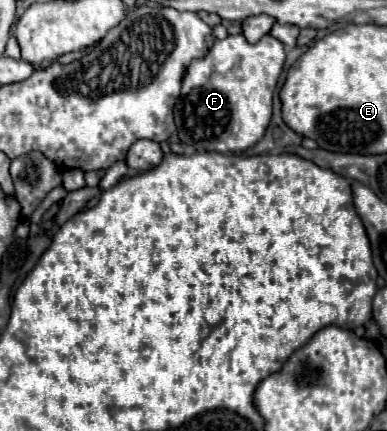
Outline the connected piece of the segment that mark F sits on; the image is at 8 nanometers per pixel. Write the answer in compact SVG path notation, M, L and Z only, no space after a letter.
M242 34L228 36L224 40L216 40L204 58L194 60L188 66L188 72L182 82L182 94L174 106L174 120L178 128L178 136L184 144L194 146L196 150L210 152L240 152L254 146L272 116L272 92L278 84L282 66L284 66L284 44L266 34L256 44L248 44Z

